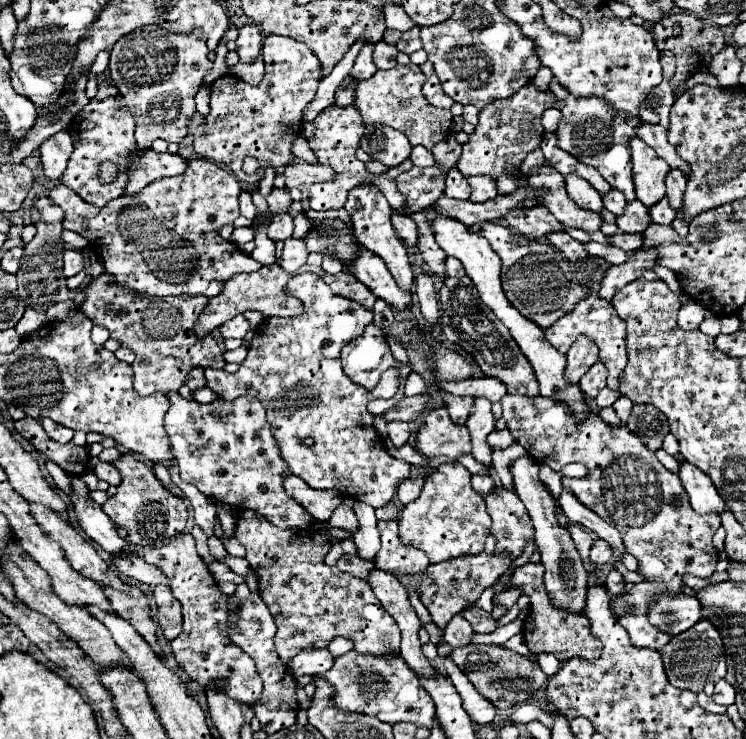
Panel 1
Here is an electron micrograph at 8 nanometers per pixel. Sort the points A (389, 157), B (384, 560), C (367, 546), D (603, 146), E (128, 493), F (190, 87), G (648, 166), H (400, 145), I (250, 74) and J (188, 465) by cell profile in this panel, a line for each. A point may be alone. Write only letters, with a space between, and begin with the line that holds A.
A H
B
C
D
E
F
G
I
J

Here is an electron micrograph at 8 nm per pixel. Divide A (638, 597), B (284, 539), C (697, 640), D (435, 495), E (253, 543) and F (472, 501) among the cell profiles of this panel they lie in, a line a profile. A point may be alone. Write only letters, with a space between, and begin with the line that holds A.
A
B E
C
D F

